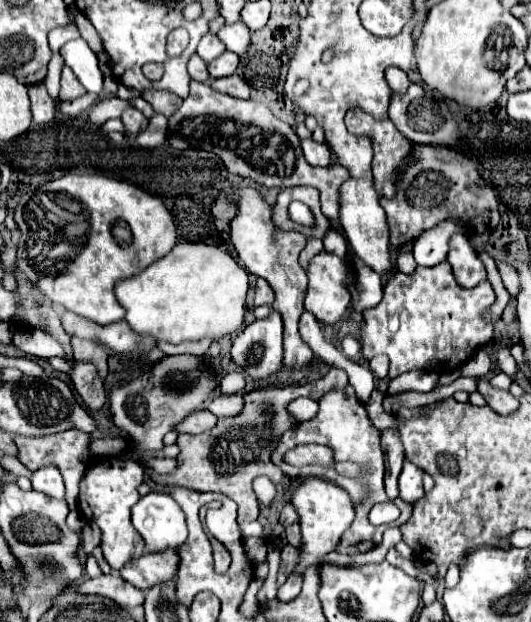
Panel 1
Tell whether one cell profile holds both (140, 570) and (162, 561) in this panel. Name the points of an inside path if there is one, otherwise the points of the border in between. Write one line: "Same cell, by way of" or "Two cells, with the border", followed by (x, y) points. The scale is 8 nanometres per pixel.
Same cell, by way of (151, 561)

